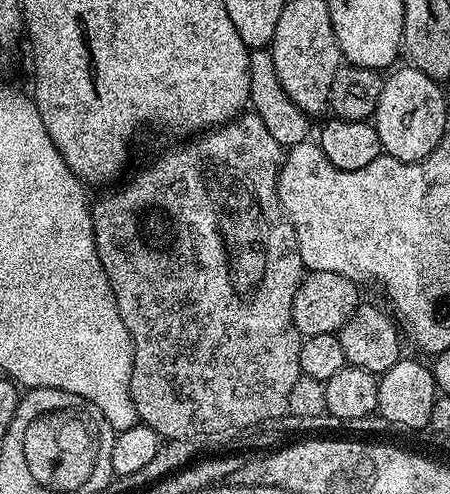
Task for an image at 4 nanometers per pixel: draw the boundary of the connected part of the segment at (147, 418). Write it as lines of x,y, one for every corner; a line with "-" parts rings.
243,114
229,124
187,140
190,140
187,144
178,144
160,153
127,184
119,183
113,190
103,191
106,193
98,201
93,201
92,211
96,250
100,254
104,274
108,274
118,313
134,347
130,393
138,419
166,440
193,441
194,436
222,438
244,426
252,426
252,422
277,420
287,411
288,394
292,394
292,386
296,386
303,375
300,370
300,346
304,338
292,322
292,298
303,282
304,269
296,242
296,230
278,201
278,169
282,166
284,149
276,138
272,138
272,134
268,134
264,122
260,122
256,115

